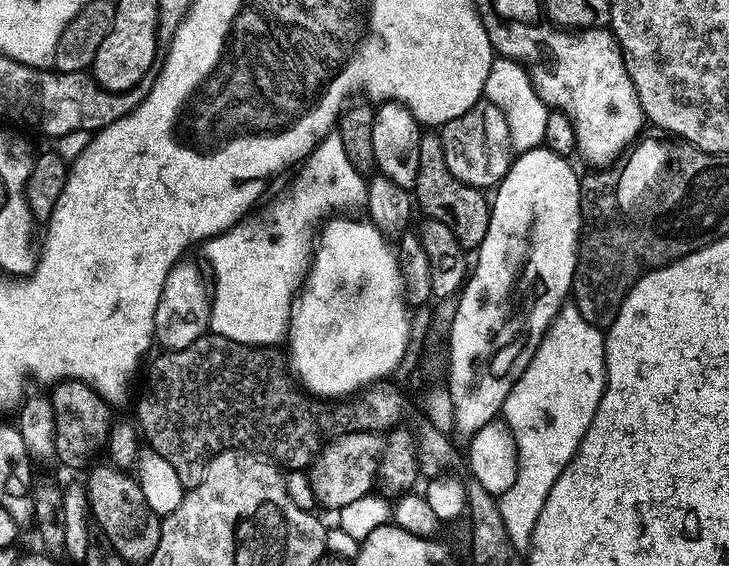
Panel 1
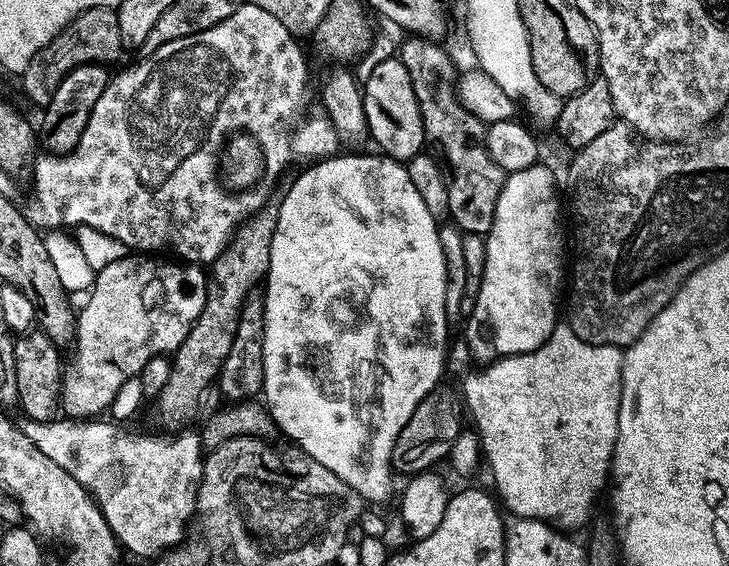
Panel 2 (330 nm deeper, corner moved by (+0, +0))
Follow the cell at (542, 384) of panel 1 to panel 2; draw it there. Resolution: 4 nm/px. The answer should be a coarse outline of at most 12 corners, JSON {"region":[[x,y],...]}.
{"region":[[557,323],[462,381],[522,520],[580,528],[609,479],[624,353]]}

